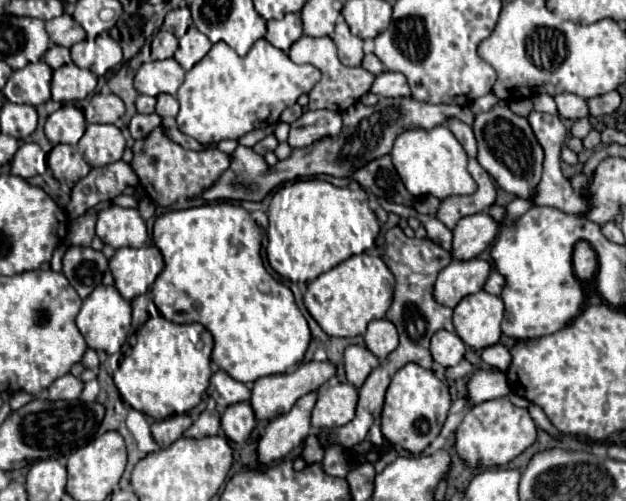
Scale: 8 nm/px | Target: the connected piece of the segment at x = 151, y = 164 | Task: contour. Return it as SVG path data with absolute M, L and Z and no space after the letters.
M164 125L156 127L150 135L144 139L138 139L132 147L134 159L130 163L132 171L136 173L138 181L148 197L160 205L160 207L170 207L176 203L180 197L198 197L206 189L218 183L220 175L230 167L230 155L214 149L214 151L188 151L178 147L168 135Z

